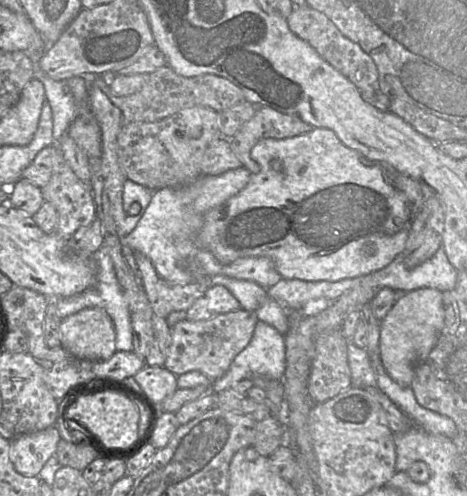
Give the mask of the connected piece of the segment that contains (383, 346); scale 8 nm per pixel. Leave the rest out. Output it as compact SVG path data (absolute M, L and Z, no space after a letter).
M420 288L399 292L387 315L380 321L379 356L387 374L403 387L413 381L415 368L424 360L437 342L444 325L442 292Z

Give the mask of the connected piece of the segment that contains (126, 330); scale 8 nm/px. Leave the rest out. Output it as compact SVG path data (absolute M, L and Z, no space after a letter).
M100 250L97 252L96 278L92 287L71 297L50 300L55 302L57 315L62 320L86 308L99 308L104 310L113 321L116 350L133 351L133 331L129 308L116 278L112 260L106 253L100 253Z

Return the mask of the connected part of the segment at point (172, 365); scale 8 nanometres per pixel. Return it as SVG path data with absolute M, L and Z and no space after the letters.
M243 309L207 320L184 318L170 327L171 344L163 367L176 376L189 371L200 371L211 380L216 380L227 372L233 359L249 344L258 321L254 313Z

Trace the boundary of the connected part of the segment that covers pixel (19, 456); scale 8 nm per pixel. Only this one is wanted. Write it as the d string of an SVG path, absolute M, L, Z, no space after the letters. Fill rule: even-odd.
M56 426L21 435L10 441L10 461L21 475L38 477L48 459L55 455L61 439Z

